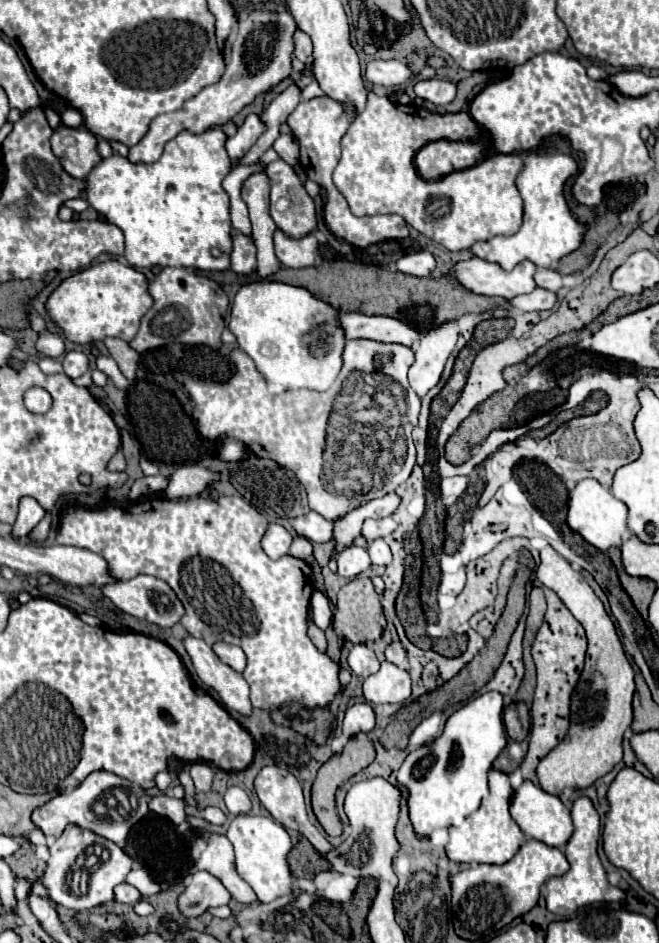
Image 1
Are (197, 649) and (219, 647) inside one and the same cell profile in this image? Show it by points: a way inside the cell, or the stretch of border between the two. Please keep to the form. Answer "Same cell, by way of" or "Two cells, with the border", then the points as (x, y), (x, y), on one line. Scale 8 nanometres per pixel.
Two cells, with the border (213, 645), (214, 652), (224, 664), (233, 668), (236, 672), (244, 674)

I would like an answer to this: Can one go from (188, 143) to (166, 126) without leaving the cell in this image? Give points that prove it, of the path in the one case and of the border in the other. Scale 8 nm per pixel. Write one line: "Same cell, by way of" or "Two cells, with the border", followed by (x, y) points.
Two cells, with the border (160, 156), (164, 151), (164, 146), (170, 140), (176, 138), (180, 132), (187, 130), (192, 132), (192, 134), (201, 134), (211, 128)

